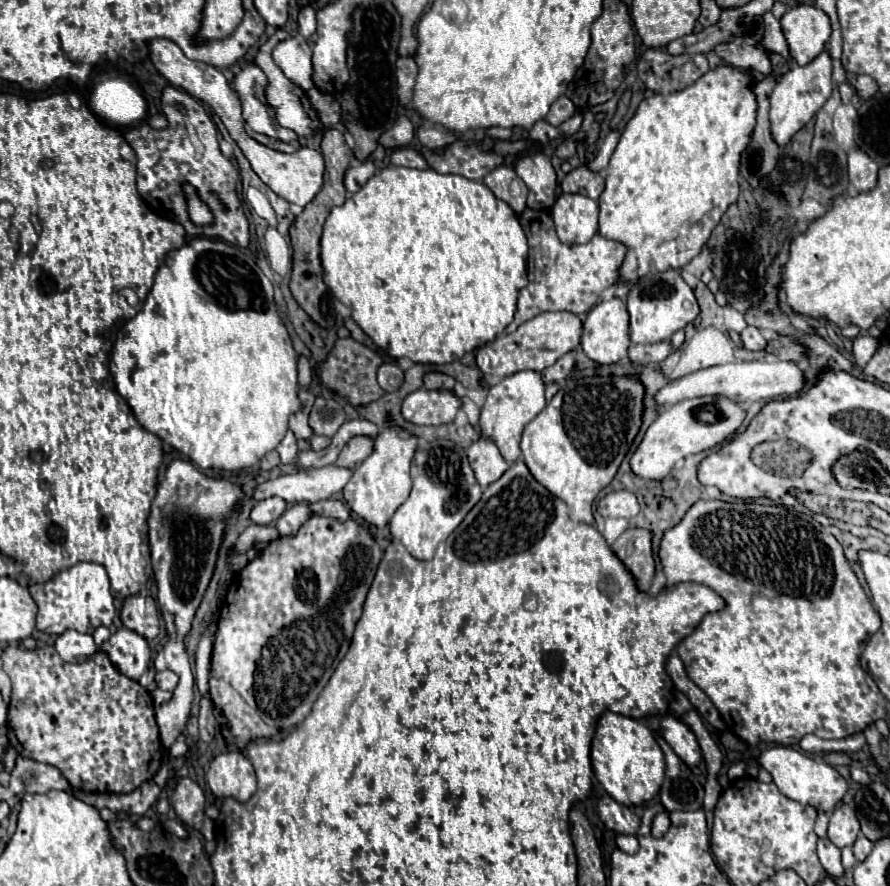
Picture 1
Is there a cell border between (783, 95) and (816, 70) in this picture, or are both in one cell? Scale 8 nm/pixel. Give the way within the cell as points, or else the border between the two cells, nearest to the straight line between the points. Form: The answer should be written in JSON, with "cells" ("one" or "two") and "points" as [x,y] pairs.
{"cells":"one","points":[[798,82]]}

